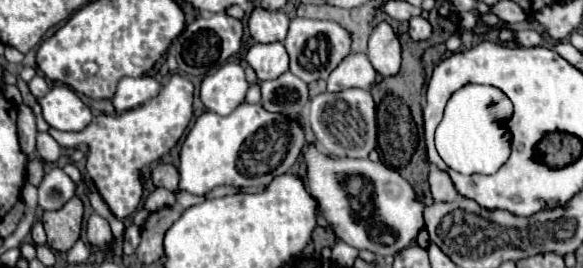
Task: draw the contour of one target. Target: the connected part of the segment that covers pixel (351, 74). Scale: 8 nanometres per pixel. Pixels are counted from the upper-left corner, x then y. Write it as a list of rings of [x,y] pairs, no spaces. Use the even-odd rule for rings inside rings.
[[[349,54],[329,76],[327,90],[341,92],[347,88],[363,88],[371,90],[375,84],[375,70],[365,54]]]

